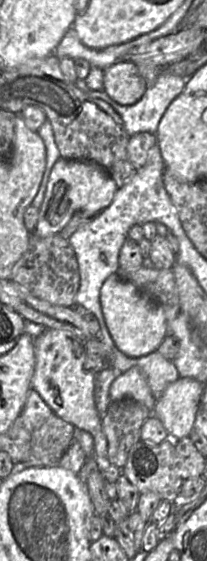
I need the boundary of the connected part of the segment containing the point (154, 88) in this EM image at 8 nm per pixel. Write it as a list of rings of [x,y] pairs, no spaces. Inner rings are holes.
[[[165,67],[155,84],[148,87],[142,98],[132,105],[121,105],[115,102],[104,90],[97,90],[97,94],[108,101],[121,116],[130,137],[140,132],[155,134],[161,118],[170,103],[183,91],[187,79],[172,73]]]

